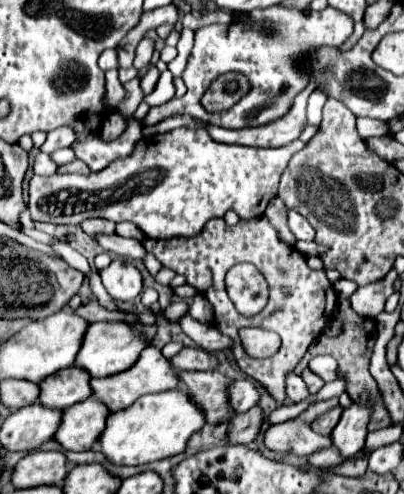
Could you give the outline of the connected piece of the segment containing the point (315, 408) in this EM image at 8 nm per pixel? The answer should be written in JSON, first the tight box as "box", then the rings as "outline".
{"box":[264,397,340,457],"outline":[[[338,397],[310,403],[310,407],[302,415],[290,419],[290,421],[272,425],[264,433],[264,445],[274,453],[292,453],[292,455],[300,455],[300,457],[308,457],[310,453],[314,453],[322,447],[331,446],[331,437],[312,431],[312,423],[320,415],[324,415],[326,411],[330,411],[338,405],[340,405]]]}

